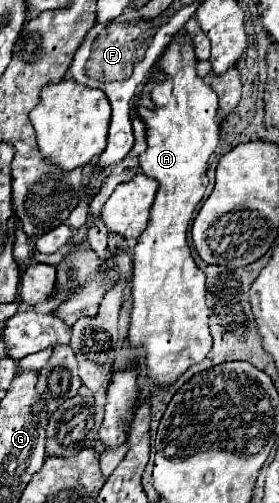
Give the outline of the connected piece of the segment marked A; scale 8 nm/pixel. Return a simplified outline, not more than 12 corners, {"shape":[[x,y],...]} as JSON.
{"shape":[[180,30],[138,104],[158,182],[132,262],[128,340],[176,382],[212,348],[186,234],[220,142]]}

